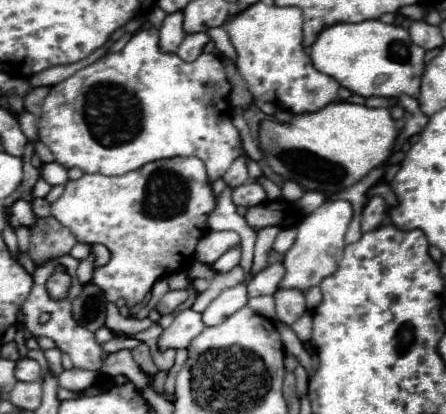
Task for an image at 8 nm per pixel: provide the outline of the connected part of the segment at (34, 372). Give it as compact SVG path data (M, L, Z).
M20 358L16 362L16 380L20 382L34 382L34 380L40 380L42 378L42 370L38 366L36 360L30 360L30 358Z

